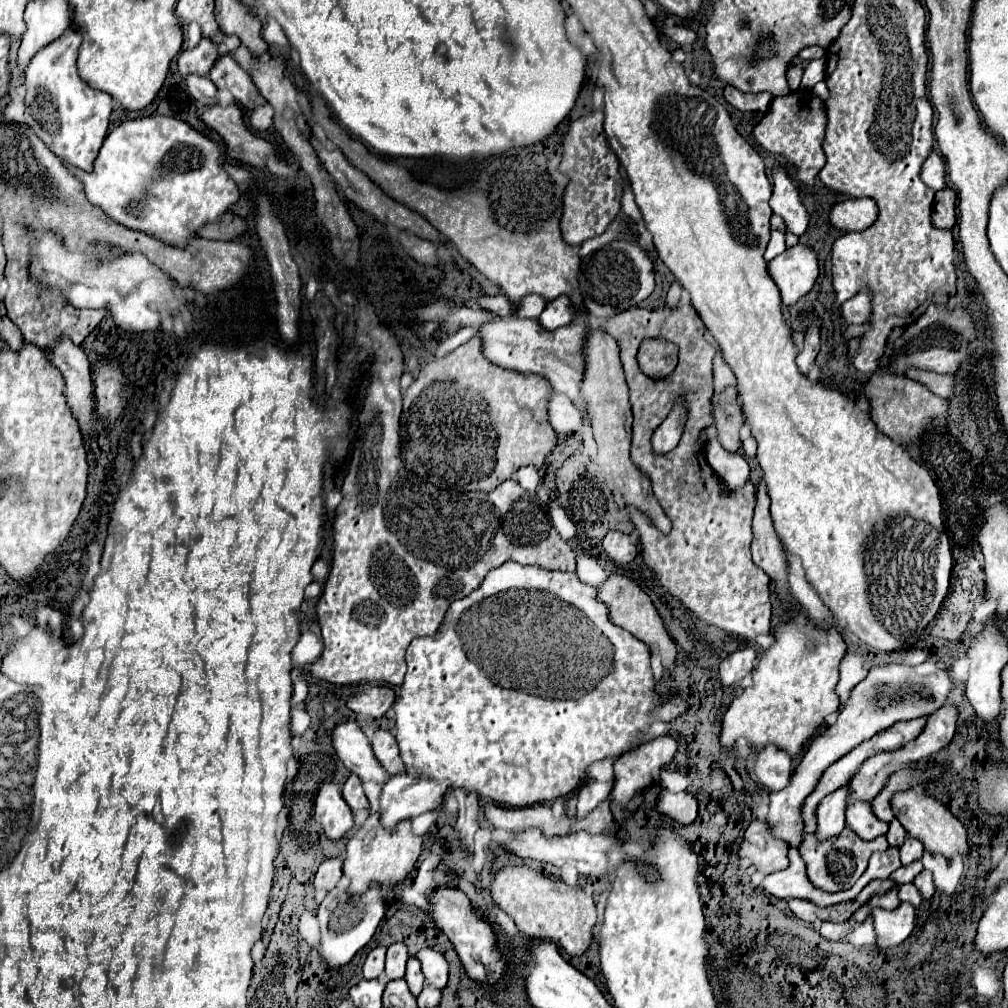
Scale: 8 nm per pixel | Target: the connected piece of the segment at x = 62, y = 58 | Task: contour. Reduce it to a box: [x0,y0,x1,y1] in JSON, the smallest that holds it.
[24,27,112,171]

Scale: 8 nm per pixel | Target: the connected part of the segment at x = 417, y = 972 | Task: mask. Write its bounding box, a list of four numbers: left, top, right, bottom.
[404,957,424,997]

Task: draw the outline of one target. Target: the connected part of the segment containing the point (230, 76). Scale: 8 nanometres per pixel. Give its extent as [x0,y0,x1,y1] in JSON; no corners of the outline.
[210,55,266,111]

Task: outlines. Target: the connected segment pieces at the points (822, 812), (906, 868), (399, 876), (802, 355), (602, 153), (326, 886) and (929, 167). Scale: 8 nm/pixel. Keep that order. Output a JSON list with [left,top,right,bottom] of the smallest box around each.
[[816,785,850,839],[892,861,922,885],[344,813,422,895],[796,327,820,375],[558,109,624,245],[314,857,342,891],[922,153,946,191]]

